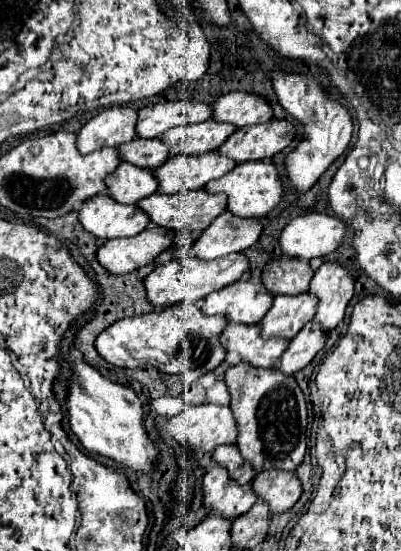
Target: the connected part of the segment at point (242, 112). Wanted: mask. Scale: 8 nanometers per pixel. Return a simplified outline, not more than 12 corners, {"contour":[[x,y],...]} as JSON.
{"contour":[[231,91],[213,119],[235,127],[267,123],[271,105],[255,93]]}

